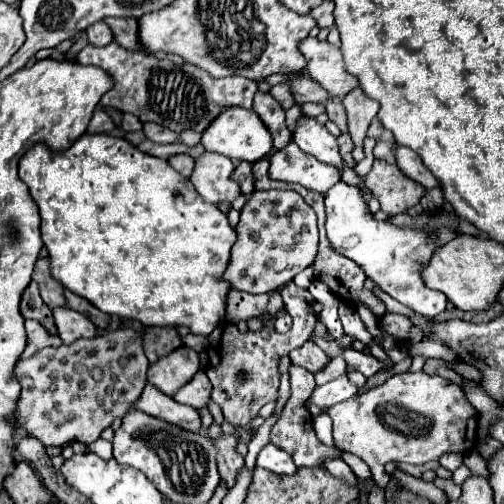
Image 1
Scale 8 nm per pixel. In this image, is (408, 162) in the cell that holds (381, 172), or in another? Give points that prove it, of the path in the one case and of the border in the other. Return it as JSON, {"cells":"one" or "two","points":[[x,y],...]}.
{"cells":"two","points":[[397,164],[404,175],[417,181],[427,190]]}

